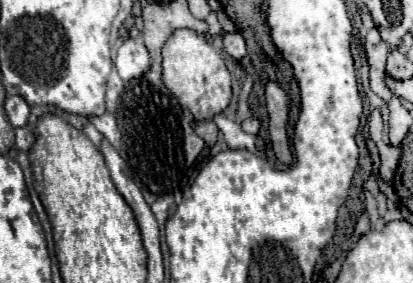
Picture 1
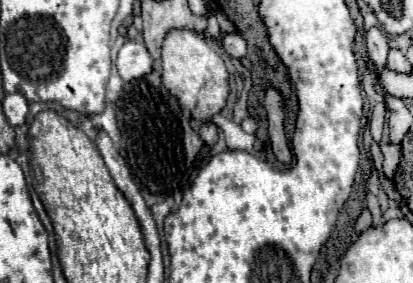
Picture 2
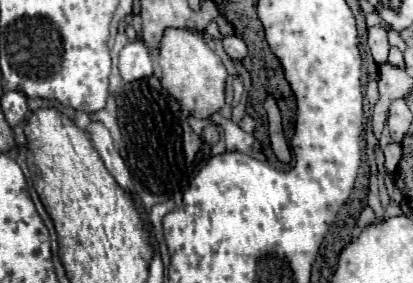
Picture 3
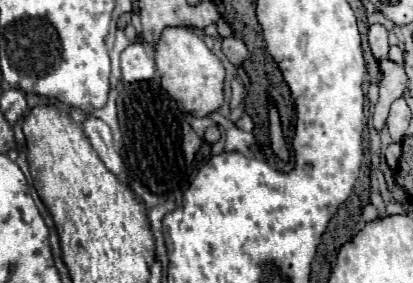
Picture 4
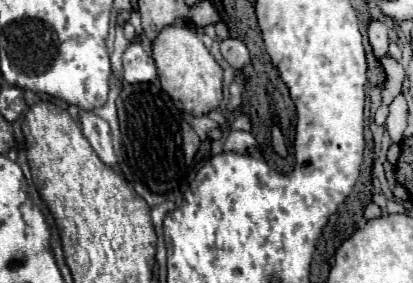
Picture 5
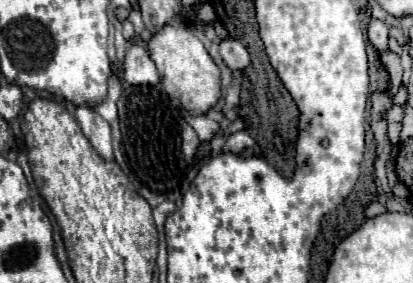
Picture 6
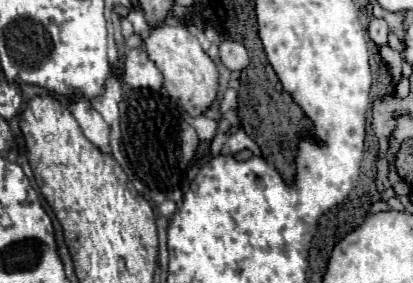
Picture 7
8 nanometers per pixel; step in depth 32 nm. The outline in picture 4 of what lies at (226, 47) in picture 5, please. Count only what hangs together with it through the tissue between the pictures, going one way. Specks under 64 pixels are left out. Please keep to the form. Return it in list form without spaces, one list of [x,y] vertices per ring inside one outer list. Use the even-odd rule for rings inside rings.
[[[232,36],[222,40],[222,52],[234,66],[242,66],[242,62],[248,58],[246,44],[240,38],[232,38]]]

